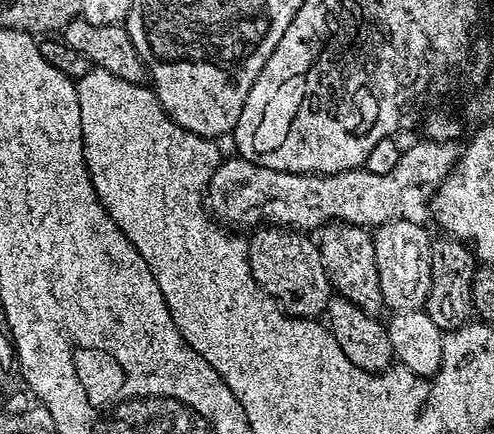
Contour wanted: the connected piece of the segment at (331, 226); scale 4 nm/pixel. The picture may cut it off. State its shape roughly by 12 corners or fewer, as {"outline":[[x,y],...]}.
{"outline":[[331,221],[317,247],[337,295],[367,312],[383,300],[372,237]]}

